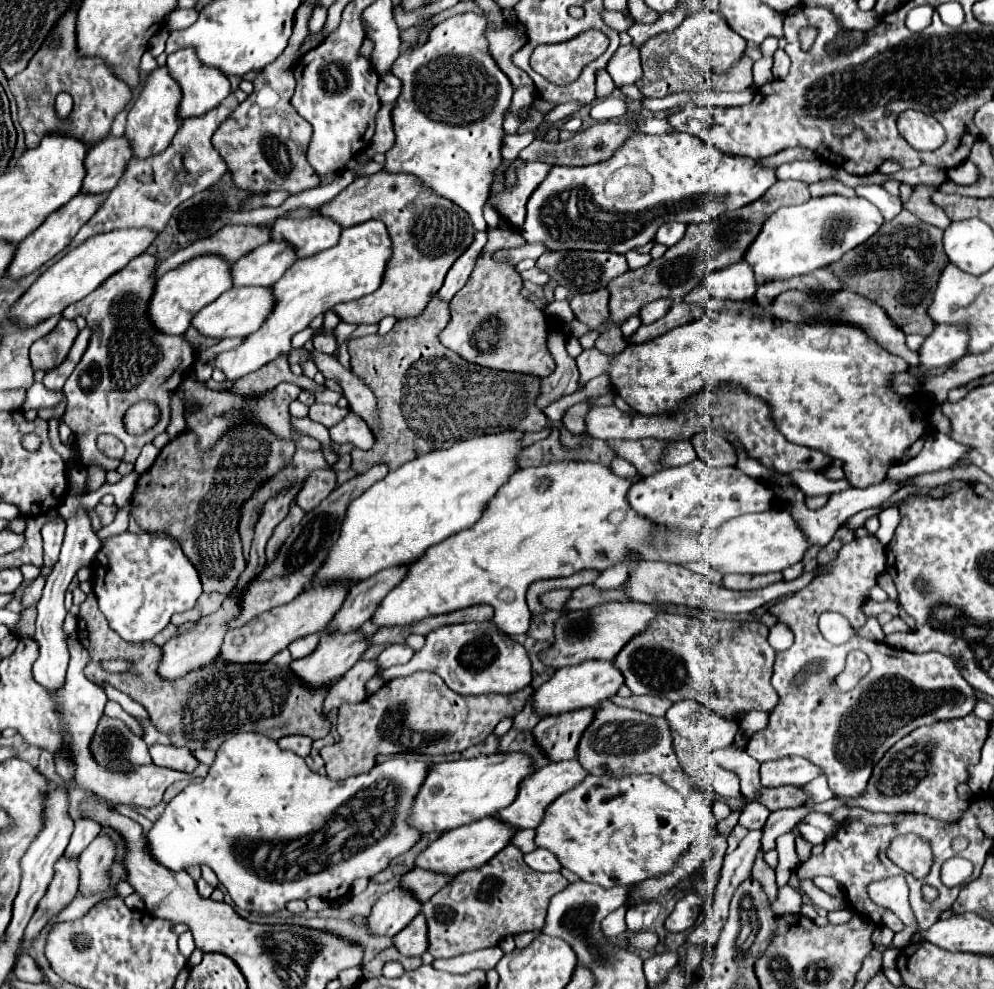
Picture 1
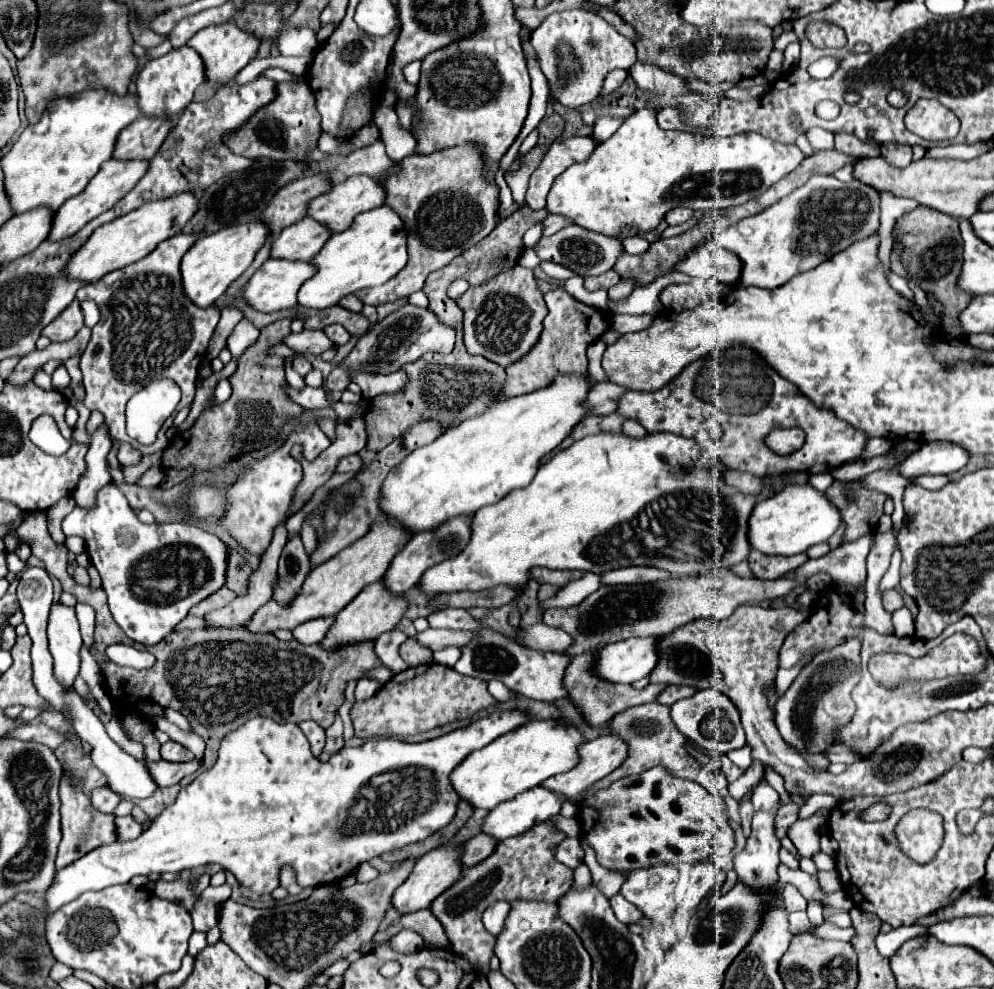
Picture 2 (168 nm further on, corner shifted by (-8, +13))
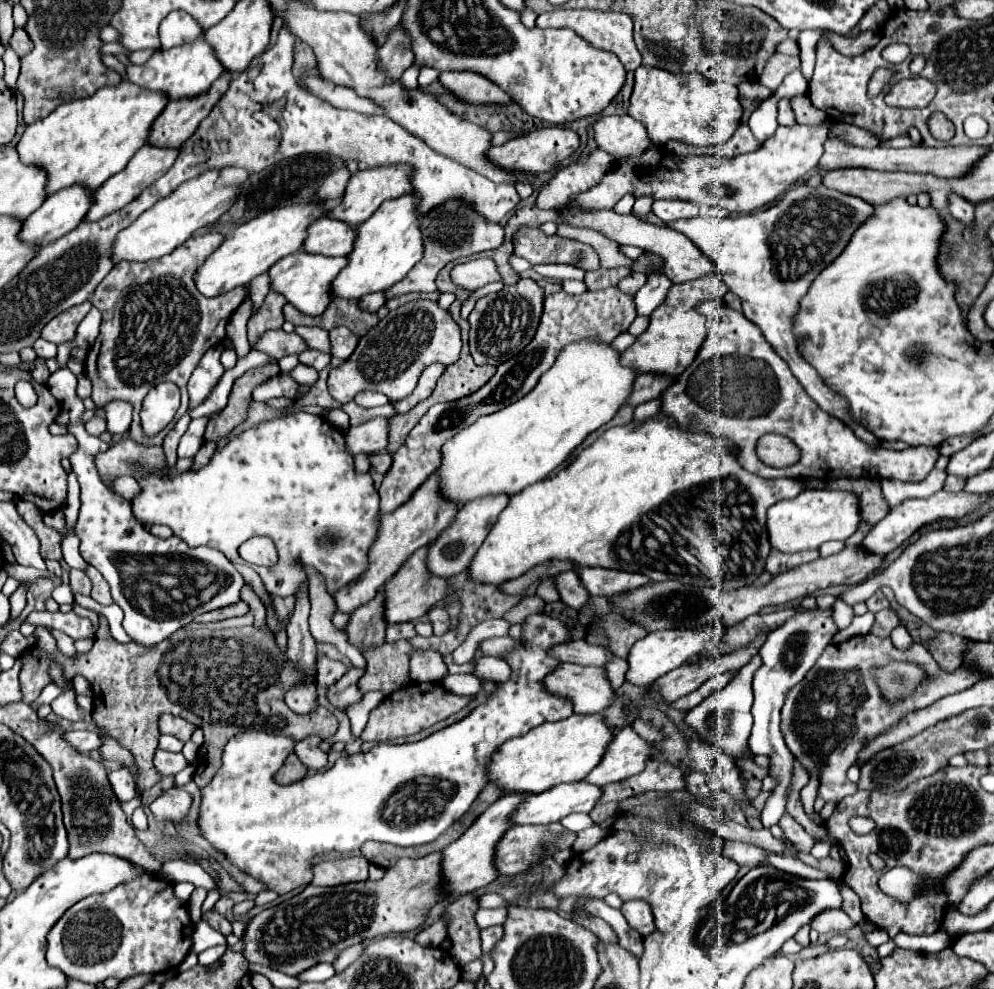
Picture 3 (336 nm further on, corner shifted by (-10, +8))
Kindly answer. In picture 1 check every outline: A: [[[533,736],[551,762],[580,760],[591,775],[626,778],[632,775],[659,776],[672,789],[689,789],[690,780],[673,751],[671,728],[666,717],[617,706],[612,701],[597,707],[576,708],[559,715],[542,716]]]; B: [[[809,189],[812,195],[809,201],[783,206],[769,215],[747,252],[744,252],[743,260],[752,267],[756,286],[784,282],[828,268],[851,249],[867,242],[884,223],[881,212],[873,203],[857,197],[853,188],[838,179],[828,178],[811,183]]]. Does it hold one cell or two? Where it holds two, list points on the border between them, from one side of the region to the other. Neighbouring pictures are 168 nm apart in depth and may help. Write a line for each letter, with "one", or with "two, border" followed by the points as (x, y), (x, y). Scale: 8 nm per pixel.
A: two, border (598, 707), (593, 721), (582, 733), (578, 742), (577, 757)
B: two, border (855, 196), (849, 197), (840, 193), (830, 193), (812, 197)

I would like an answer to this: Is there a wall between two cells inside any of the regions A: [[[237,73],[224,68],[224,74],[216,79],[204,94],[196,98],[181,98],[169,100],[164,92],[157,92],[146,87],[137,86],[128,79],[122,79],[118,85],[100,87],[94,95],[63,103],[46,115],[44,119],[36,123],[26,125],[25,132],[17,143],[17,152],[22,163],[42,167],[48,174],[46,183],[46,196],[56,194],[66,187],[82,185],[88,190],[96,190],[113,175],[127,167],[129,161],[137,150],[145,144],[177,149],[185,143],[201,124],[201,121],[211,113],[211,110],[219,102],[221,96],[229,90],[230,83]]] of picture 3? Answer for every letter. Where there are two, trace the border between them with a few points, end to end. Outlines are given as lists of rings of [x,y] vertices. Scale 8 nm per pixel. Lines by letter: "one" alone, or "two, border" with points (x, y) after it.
A: two, border (169, 100), (150, 126), (147, 135), (148, 143)

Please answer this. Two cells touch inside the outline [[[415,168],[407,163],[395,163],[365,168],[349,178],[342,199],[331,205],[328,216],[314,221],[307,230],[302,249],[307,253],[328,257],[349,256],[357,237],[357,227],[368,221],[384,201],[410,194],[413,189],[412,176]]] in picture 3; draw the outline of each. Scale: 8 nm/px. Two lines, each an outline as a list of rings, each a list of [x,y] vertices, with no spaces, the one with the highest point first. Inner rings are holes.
[[[395,163],[394,165],[370,167],[355,172],[347,182],[342,199],[336,205],[331,205],[328,216],[331,219],[345,221],[353,227],[362,225],[371,218],[384,201],[410,194],[413,189],[414,170],[415,168],[407,163]]]
[[[325,216],[309,226],[302,249],[328,257],[349,256],[356,237],[357,227]]]

